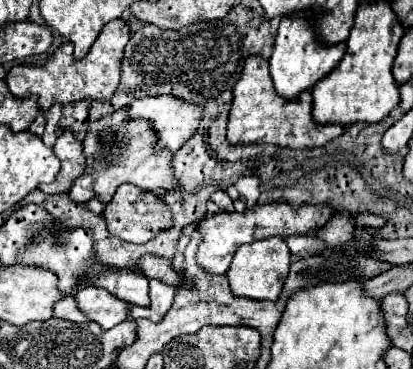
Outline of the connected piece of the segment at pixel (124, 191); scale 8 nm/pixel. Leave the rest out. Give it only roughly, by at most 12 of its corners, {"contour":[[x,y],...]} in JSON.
{"contour":[[124,183],[102,215],[114,237],[148,243],[170,227],[154,193]]}

